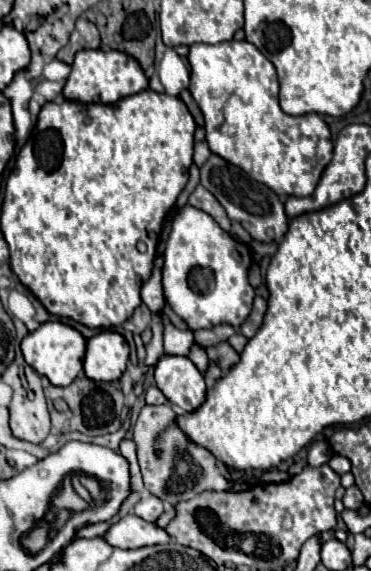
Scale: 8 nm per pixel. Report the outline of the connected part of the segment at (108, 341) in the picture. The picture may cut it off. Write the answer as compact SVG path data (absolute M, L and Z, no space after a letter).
M99 332L87 340L87 354L83 360L85 376L89 380L113 382L125 372L129 360L129 344L117 332Z

